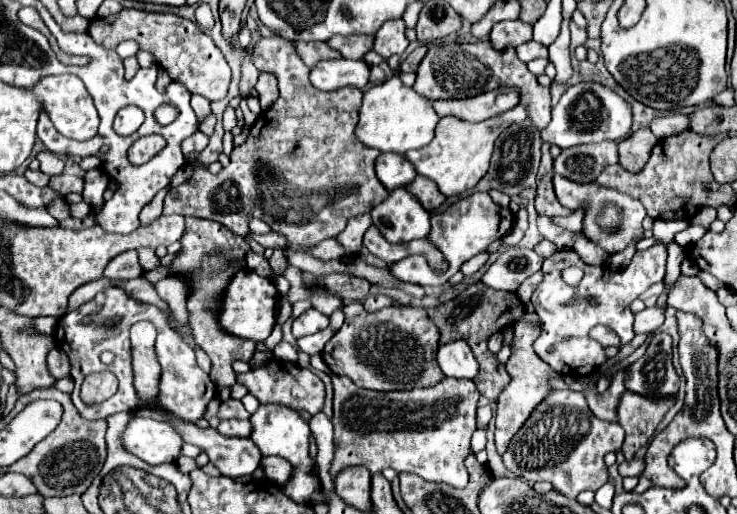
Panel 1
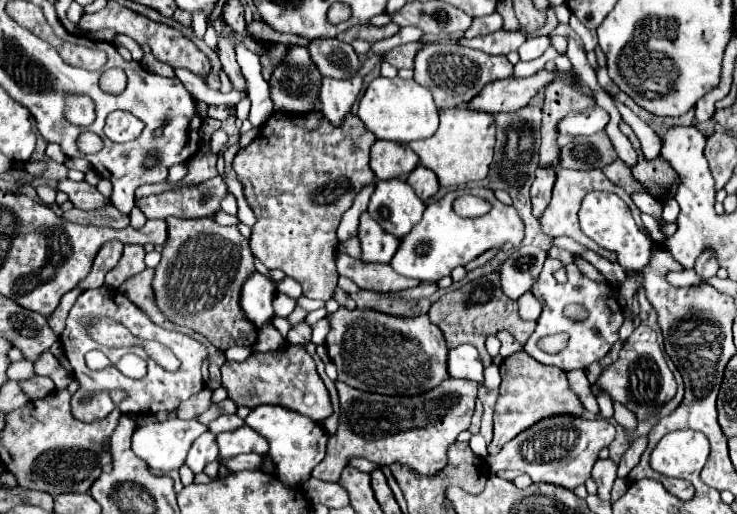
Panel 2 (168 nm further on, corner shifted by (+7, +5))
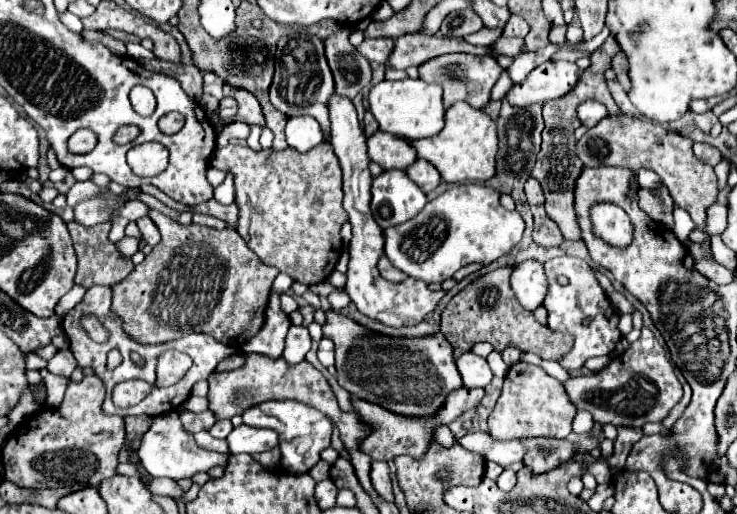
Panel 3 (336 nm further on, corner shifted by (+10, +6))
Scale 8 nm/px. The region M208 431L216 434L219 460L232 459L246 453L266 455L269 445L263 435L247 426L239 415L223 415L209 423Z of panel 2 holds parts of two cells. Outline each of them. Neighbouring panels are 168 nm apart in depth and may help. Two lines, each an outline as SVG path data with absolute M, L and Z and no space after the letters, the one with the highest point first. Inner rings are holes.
M223 415L209 423L208 431L213 434L236 431L246 425L244 418L239 415Z
M247 424L236 431L216 434L216 443L219 460L232 459L233 456L246 453L266 455L269 451L265 437L253 431Z

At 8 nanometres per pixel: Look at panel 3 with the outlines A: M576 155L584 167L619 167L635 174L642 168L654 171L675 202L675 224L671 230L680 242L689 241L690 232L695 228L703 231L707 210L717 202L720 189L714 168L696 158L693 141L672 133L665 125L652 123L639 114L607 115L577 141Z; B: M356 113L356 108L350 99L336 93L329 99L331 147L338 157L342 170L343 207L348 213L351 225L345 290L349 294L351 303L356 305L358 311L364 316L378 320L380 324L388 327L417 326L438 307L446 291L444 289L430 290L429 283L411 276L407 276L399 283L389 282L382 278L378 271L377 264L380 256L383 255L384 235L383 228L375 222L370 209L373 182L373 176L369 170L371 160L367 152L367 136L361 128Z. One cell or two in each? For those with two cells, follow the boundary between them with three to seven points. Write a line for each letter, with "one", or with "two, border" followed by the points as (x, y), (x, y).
A: two, border (675, 205), (679, 206), (697, 227)
B: one

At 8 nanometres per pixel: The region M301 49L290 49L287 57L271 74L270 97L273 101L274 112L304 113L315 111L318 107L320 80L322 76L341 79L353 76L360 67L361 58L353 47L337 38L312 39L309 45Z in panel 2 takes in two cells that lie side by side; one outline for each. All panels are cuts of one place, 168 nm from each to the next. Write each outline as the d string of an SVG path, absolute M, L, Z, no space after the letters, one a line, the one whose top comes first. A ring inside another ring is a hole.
M337 38L312 39L307 47L310 61L327 78L341 79L353 76L360 67L361 58L353 47Z
M305 47L290 49L269 80L274 112L308 114L315 111L321 79L322 75L310 61Z

